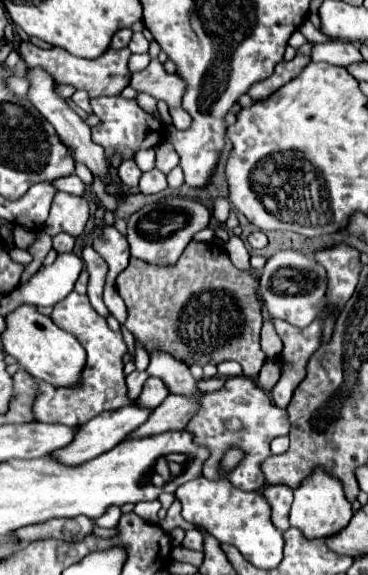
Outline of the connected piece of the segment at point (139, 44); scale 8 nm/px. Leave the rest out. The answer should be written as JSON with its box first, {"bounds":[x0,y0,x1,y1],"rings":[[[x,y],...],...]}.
{"bounds":[128,32,148,53],"rings":[[[134,32],[132,33],[130,45],[128,45],[128,49],[132,51],[132,53],[148,53],[148,39],[142,35],[142,32]]]}

